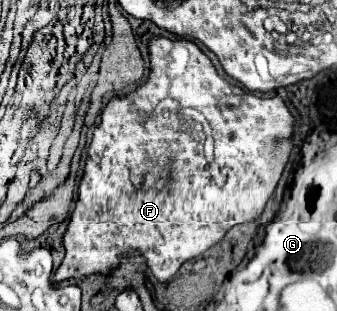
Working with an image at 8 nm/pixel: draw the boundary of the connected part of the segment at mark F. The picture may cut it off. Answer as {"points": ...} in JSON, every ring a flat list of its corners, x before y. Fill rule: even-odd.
{"points":[[150,40,150,76,146,84,124,98,114,98,108,106,102,110,102,122,94,130,78,200,64,234,66,258,54,282,94,272,108,274,116,268,118,256,132,250,140,250,152,274,160,282,168,282,186,260,218,244,232,226,262,214,290,156,294,118,282,98,260,98,226,82,194,42],[208,142,216,152,216,160,204,160,204,144],[148,172,154,178,152,188,144,188]]}

